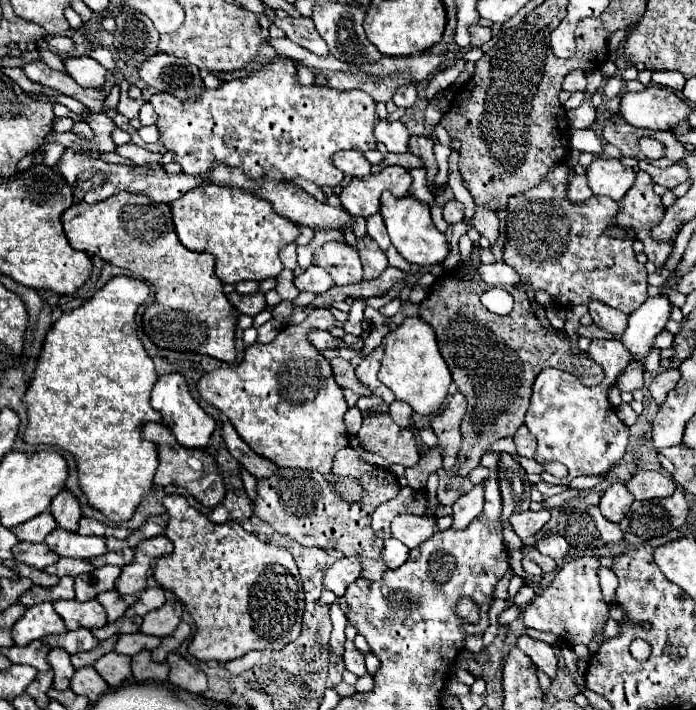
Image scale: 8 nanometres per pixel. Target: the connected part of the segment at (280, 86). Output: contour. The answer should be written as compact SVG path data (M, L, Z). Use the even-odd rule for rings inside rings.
M276 56L266 66L256 66L248 76L222 82L218 88L208 90L196 100L178 100L168 92L158 92L150 98L158 114L156 126L160 128L160 138L165 148L174 152L174 162L182 166L186 174L204 174L212 170L214 164L224 164L230 168L242 168L244 176L250 180L260 180L260 176L268 176L268 180L294 180L306 178L318 186L336 188L342 182L342 174L332 164L332 154L338 150L374 150L374 124L376 116L376 102L370 94L362 90L332 90L332 88L318 88L318 86L304 86L298 82L296 62L290 58Z

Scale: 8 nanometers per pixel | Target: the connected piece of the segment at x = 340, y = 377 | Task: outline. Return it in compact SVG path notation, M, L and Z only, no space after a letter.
M332 358L330 364L332 364L334 380L336 380L342 388L350 388L350 390L354 390L354 392L360 394L360 396L368 396L368 394L370 394L370 392L356 380L354 366L352 366L350 362L346 362L344 358Z

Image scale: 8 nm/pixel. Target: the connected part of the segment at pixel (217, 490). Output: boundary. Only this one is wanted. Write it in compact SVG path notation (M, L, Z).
M158 422L144 424L142 436L144 436L144 440L156 442L156 448L158 448L158 470L156 470L156 476L154 476L156 486L168 486L168 484L182 486L202 506L208 506L208 508L214 508L216 504L222 502L222 498L226 494L226 488L224 488L224 482L222 482L222 474L218 470L218 464L216 464L216 460L212 456L208 456L204 450L182 448L176 442L176 438L172 436L172 432L166 426L158 424Z

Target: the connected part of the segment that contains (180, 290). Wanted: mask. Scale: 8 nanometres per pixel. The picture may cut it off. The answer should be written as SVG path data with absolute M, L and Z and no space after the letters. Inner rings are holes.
M118 192L116 196L102 200L98 204L92 204L92 206L84 204L84 202L74 202L62 214L62 226L64 226L70 246L74 250L82 250L88 256L98 256L104 262L110 262L120 268L128 268L132 274L136 274L136 278L154 286L154 302L146 308L146 312L142 316L142 328L144 328L146 336L158 348L166 348L166 350L174 350L174 352L208 354L222 362L236 360L234 328L236 328L238 312L226 300L226 296L222 292L222 282L214 274L214 258L210 254L190 252L176 238L174 224L172 224L172 212L170 212L168 204L156 204L146 196Z

